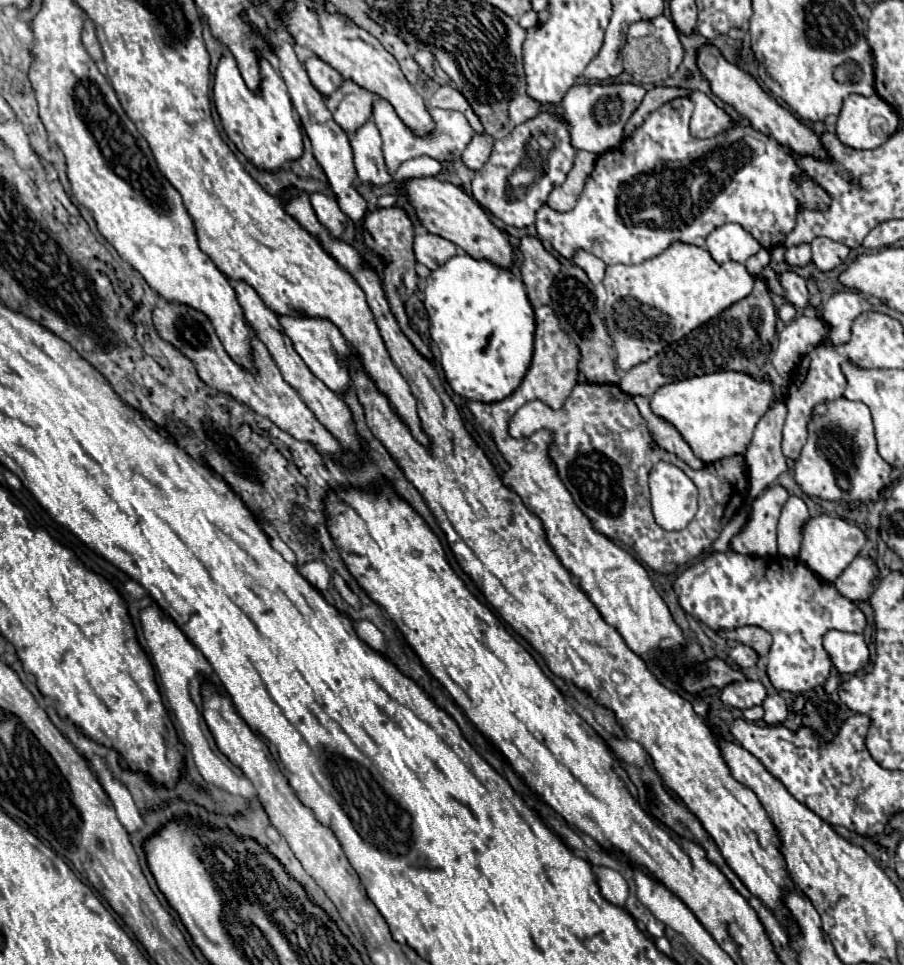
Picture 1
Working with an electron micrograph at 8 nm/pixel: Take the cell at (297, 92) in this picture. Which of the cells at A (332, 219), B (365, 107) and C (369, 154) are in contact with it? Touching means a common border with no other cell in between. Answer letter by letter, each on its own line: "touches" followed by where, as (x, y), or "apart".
A: touches (339, 206)
B: touches (332, 116)
C: touches (353, 157)

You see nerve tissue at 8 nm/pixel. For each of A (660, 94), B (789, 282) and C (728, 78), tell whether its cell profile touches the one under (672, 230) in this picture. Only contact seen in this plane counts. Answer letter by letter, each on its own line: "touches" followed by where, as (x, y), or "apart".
A: touches (653, 110)
B: apart
C: touches (767, 136)

